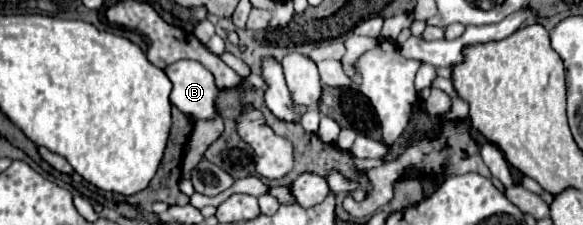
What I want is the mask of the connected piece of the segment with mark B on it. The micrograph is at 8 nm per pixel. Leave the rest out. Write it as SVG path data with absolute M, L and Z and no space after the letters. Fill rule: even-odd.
M183 59L183 61L175 61L175 65L167 65L165 73L167 73L167 77L173 83L169 99L179 111L183 111L185 115L191 115L195 119L211 119L211 117L217 115L217 111L215 111L215 97L221 91L215 87L213 75L203 65L199 65L197 61L185 61Z

